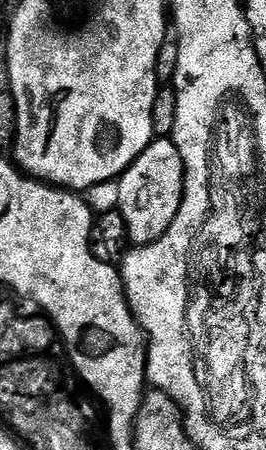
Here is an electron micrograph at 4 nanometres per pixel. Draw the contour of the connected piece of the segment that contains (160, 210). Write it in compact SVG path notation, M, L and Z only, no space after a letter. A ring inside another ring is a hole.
M156 139L118 178L120 201L117 212L125 219L130 244L135 247L154 245L171 231L173 219L183 198L183 164L174 141Z

